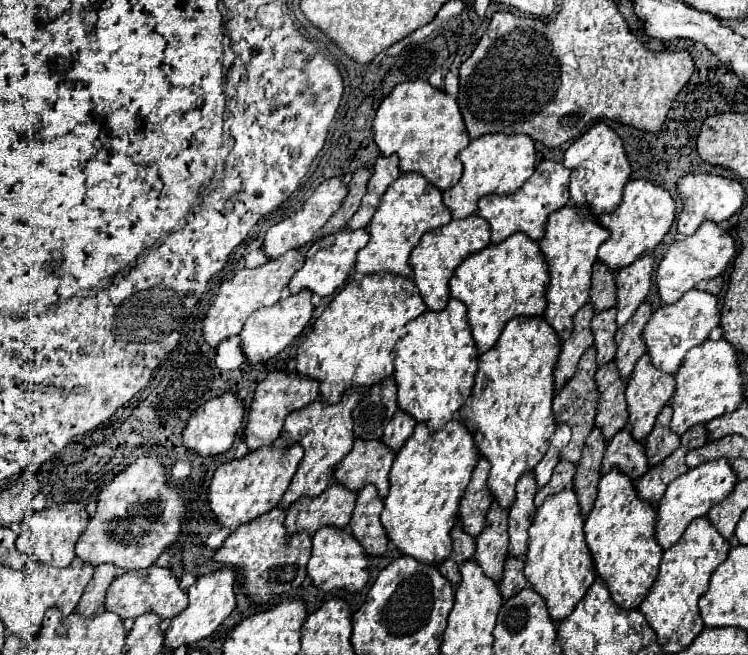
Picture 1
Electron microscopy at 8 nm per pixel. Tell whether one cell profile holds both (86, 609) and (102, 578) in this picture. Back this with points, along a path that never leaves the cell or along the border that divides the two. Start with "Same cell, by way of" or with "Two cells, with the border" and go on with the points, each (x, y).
Same cell, by way of (95, 595)

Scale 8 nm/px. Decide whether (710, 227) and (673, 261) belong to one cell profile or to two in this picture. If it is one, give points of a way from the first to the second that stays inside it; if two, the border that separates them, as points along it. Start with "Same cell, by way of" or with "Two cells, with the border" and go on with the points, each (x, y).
Same cell, by way of (689, 249)

